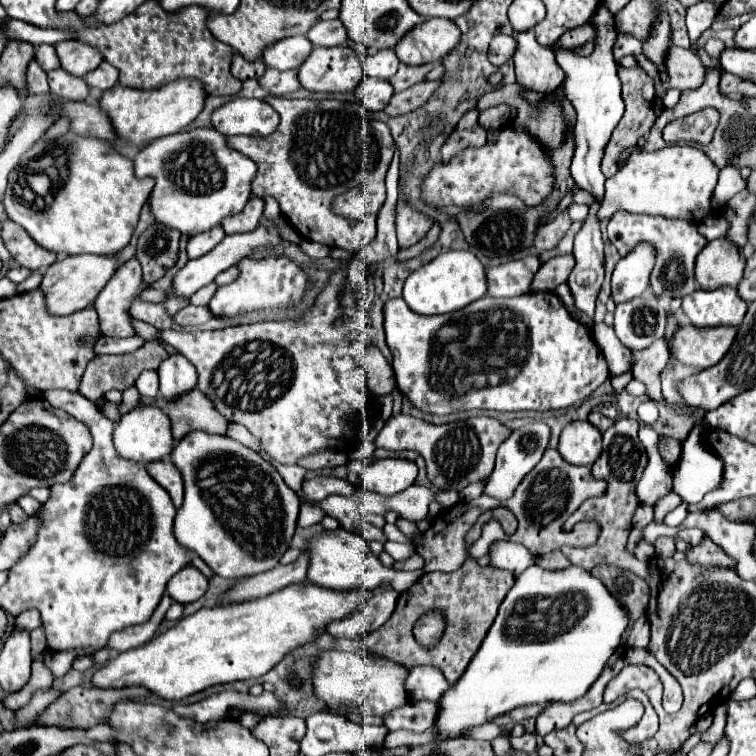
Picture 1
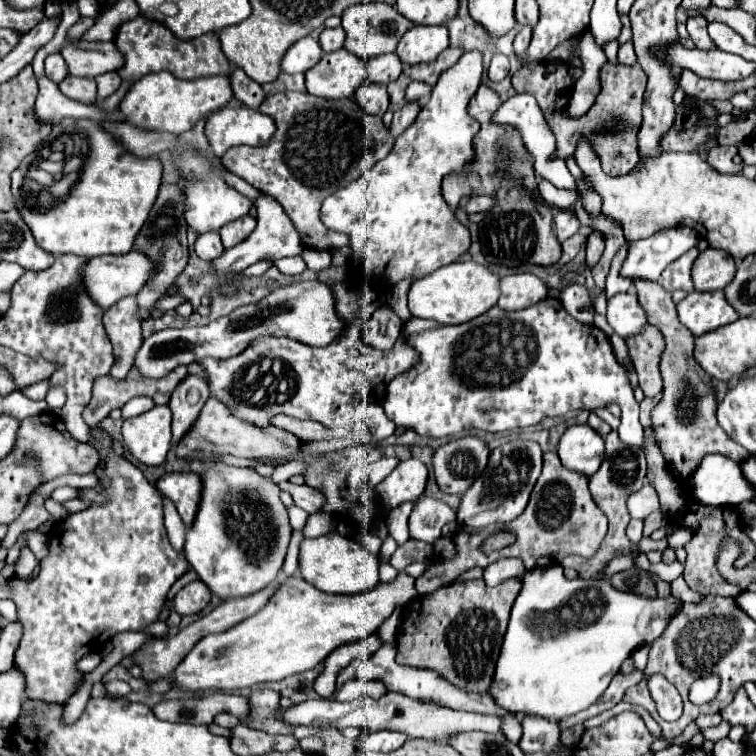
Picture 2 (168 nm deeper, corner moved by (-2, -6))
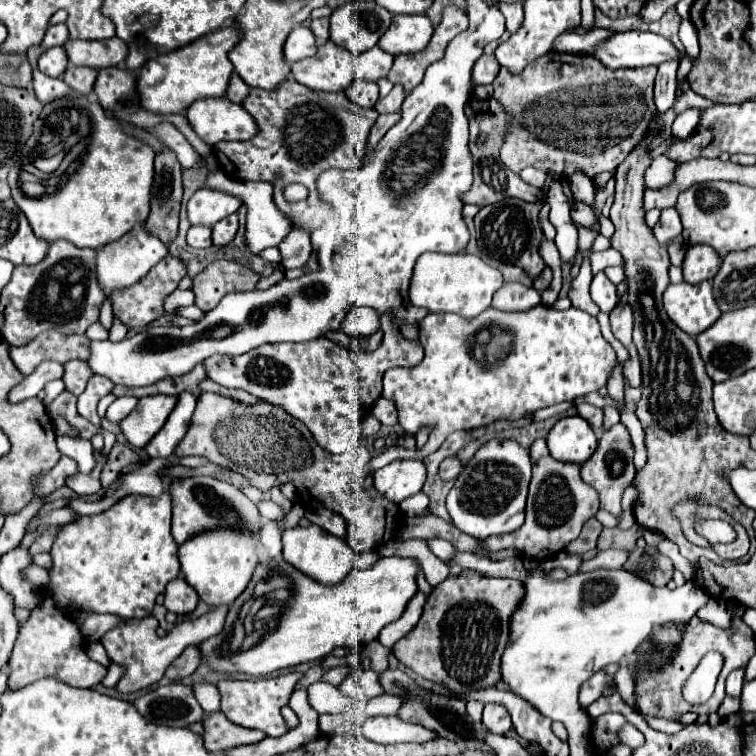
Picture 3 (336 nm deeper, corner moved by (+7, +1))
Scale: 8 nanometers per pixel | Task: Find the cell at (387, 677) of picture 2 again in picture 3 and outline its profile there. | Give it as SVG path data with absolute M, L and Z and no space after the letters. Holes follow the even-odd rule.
M487 703L483 709L483 723L487 725L487 729L491 733L497 735L505 735L511 731L511 717L507 713L505 707L497 705L497 703Z

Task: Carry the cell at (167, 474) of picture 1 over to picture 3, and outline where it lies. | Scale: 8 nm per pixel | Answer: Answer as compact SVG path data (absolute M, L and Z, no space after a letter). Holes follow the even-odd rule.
M185 477L173 479L169 485L171 501L173 501L173 539L181 545L183 539L191 535L219 525L237 525L243 523L245 527L259 531L259 511L257 507L241 493L241 489L233 487L231 483L217 481L213 477Z

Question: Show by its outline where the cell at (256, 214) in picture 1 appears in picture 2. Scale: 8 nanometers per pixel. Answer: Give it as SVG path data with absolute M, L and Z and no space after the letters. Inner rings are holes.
M244 216L240 220L228 222L226 226L222 226L220 236L222 236L222 244L224 248L232 248L238 242L242 242L244 238L248 238L248 234L256 228L256 220L252 216Z

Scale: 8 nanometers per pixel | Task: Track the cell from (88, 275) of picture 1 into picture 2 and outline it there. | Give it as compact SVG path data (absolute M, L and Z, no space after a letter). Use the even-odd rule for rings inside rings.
M132 250L122 256L96 256L82 270L86 290L104 310L108 310L110 306L114 306L118 300L126 296L136 296L142 290L142 286L150 280L150 276L156 272L158 272L158 264L154 264L154 260L146 258L138 250Z

